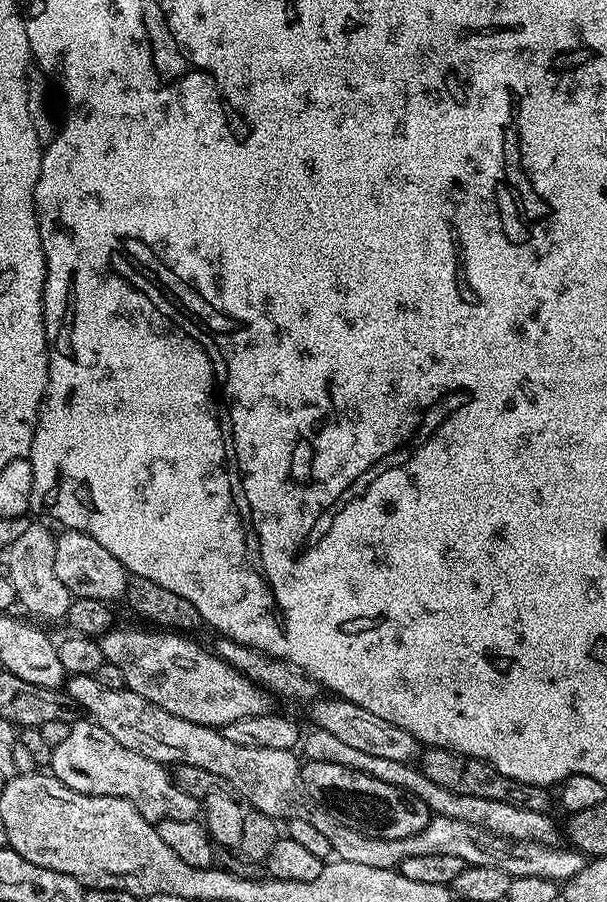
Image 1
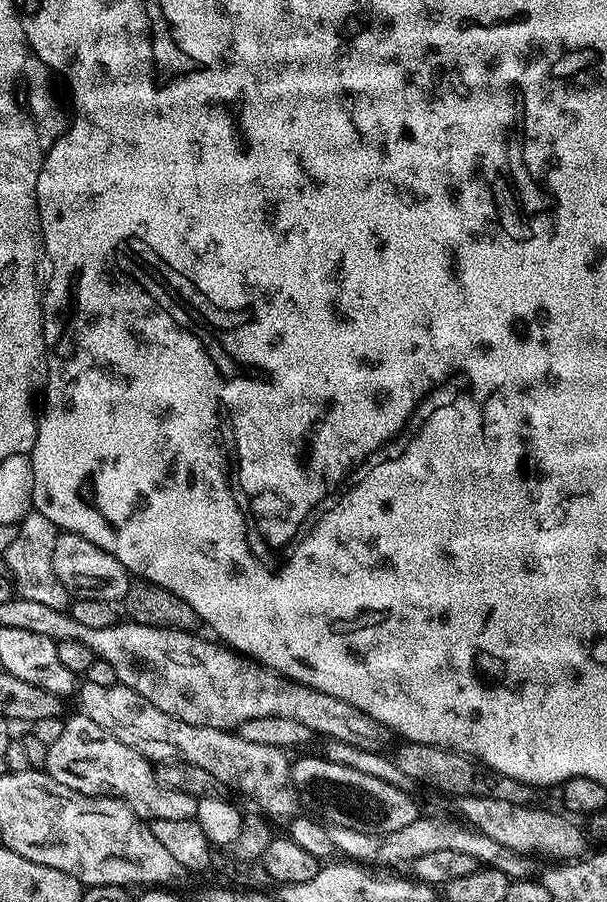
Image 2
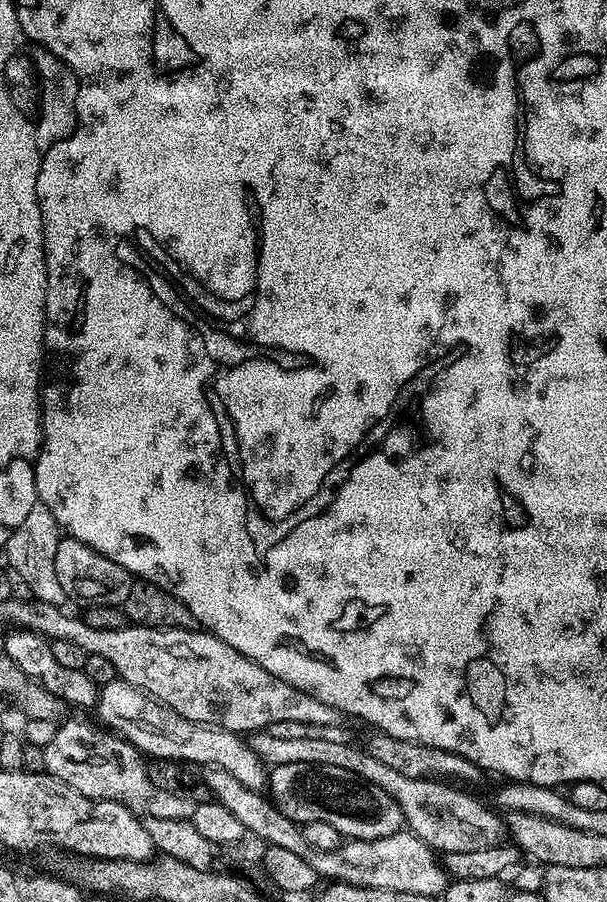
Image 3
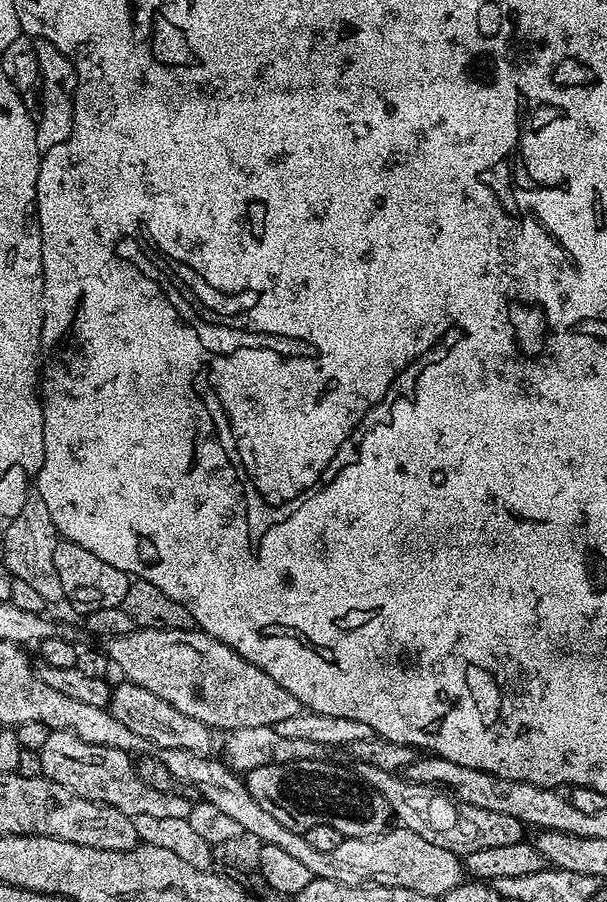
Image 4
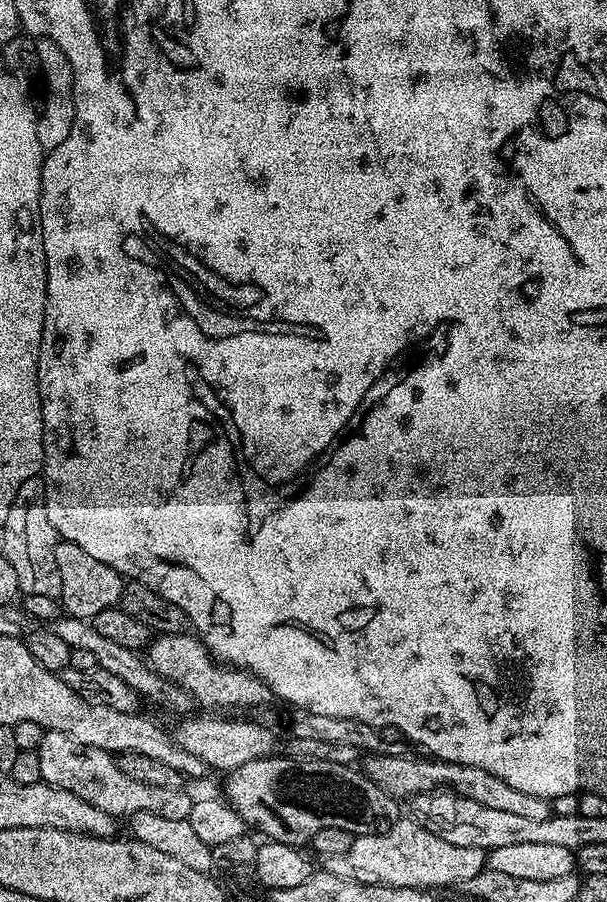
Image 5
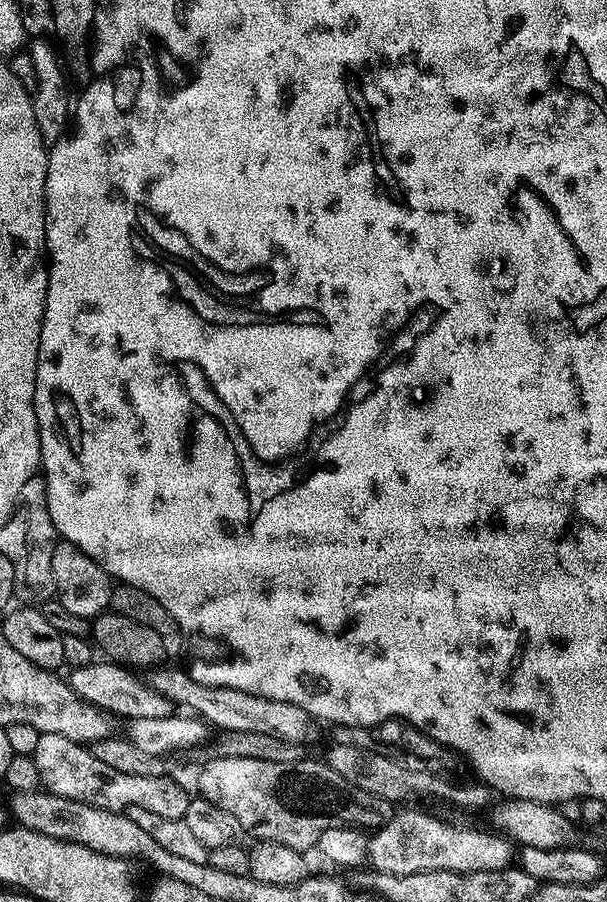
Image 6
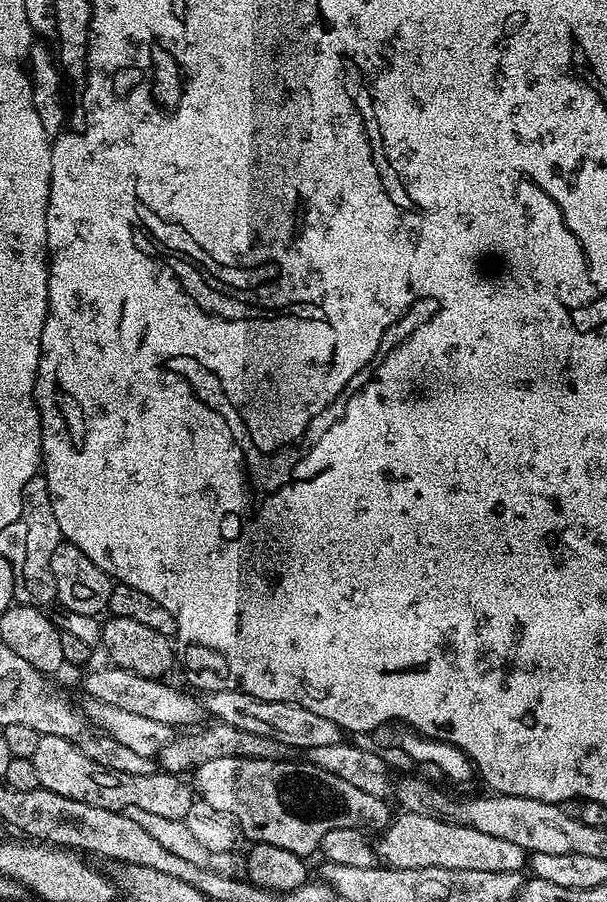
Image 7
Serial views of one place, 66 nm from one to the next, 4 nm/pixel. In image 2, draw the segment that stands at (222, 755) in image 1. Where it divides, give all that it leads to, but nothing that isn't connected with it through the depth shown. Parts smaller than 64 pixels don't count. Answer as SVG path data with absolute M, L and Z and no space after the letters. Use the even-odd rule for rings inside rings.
M119 682L114 686L81 683L79 700L84 707L81 708L82 715L90 718L90 722L98 722L102 730L118 738L118 742L126 742L126 746L138 750L138 754L148 760L185 760L188 764L203 766L225 789L233 788L246 799L253 800L265 817L291 818L297 815L298 794L292 787L292 764L285 749L246 742L246 738L232 730L190 726L190 722L182 722L166 714L166 710L158 710L158 706L142 698L138 690L130 690L130 686ZM421 818L410 822L410 826L405 826L403 830L394 830L394 834L385 836L335 826L329 827L328 833L330 840L334 842L336 852L344 855L341 857L349 858L354 862L365 862L367 865L396 864L399 860L413 862L422 858L422 854L430 854L430 850L459 850L462 854L473 855L481 865L502 870L512 880L523 880L529 875L529 857L524 856L521 852L510 850L506 846L498 846L494 838L486 838L486 834L477 832L470 826L463 827L442 820ZM362 860L367 860L367 862Z

